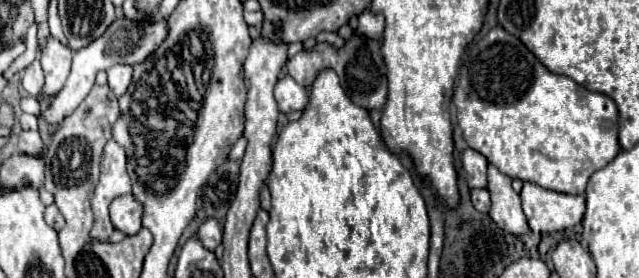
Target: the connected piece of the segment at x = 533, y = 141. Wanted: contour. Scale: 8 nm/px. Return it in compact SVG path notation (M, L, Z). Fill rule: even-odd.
M496 25L476 45L470 47L468 59L460 67L454 89L456 121L464 141L482 153L494 167L508 177L536 183L540 187L580 195L590 175L602 169L620 151L618 143L618 107L604 95L588 91L570 77L548 71L518 37Z

